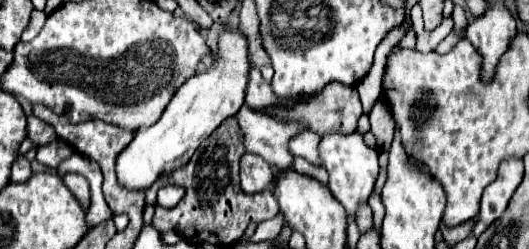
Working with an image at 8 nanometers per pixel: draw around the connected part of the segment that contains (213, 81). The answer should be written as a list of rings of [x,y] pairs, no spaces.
[[[226,31],[226,33],[222,33],[220,35],[220,41],[218,41],[218,53],[216,53],[216,57],[218,59],[216,59],[216,63],[214,63],[212,69],[190,77],[174,93],[174,99],[168,103],[168,107],[162,113],[162,117],[154,125],[138,129],[136,135],[134,135],[134,139],[132,139],[132,143],[122,153],[118,153],[118,157],[116,157],[116,177],[118,177],[118,185],[120,187],[124,187],[128,191],[146,191],[162,175],[170,175],[178,167],[184,167],[190,161],[190,157],[194,155],[194,151],[200,147],[200,143],[226,117],[236,115],[238,109],[244,105],[244,93],[246,93],[246,81],[248,81],[248,69],[250,69],[246,39],[238,31]]]

